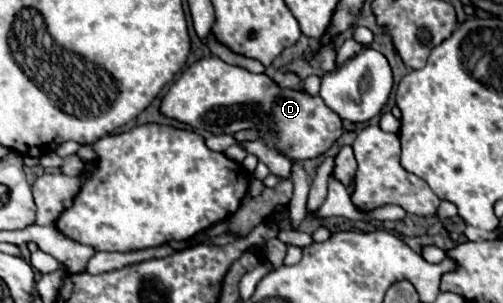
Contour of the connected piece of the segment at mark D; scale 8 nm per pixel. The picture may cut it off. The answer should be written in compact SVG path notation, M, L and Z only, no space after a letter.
M218 57L200 59L184 69L162 99L160 111L166 117L214 135L256 129L268 147L278 149L292 161L320 157L342 135L342 119L324 105L320 95L308 95L302 89L284 89L278 83L274 85L266 73L250 73Z

